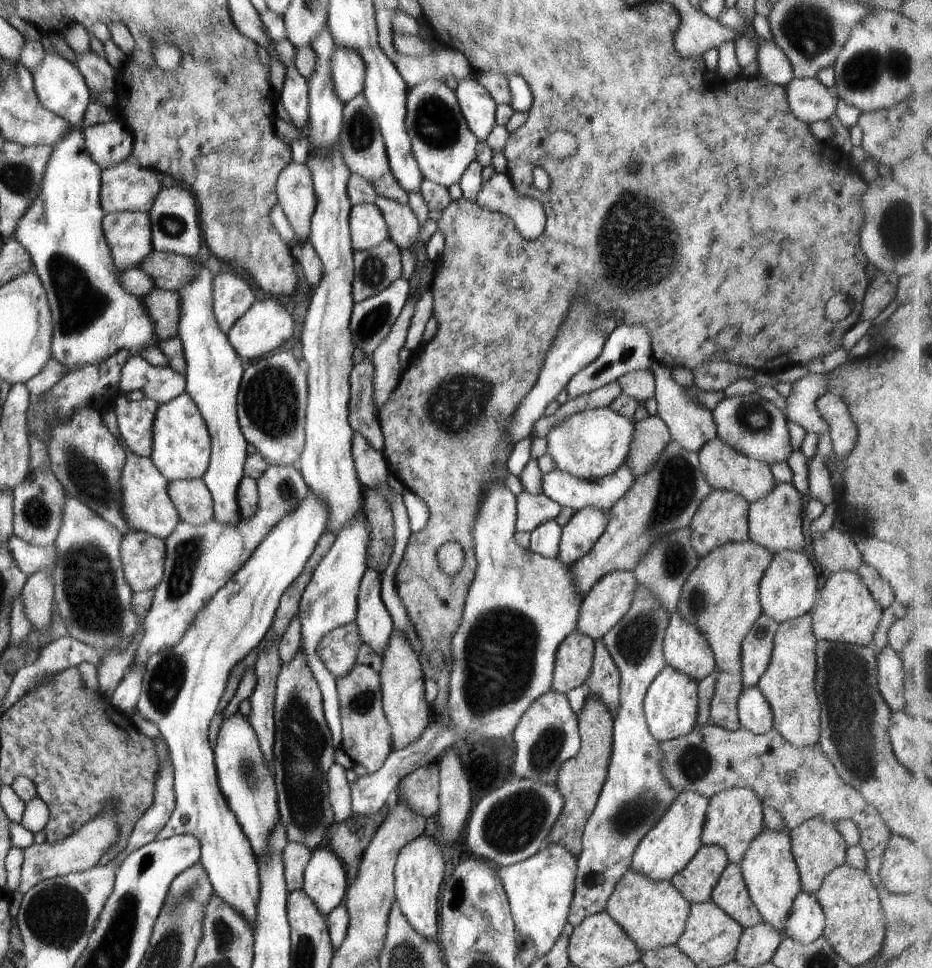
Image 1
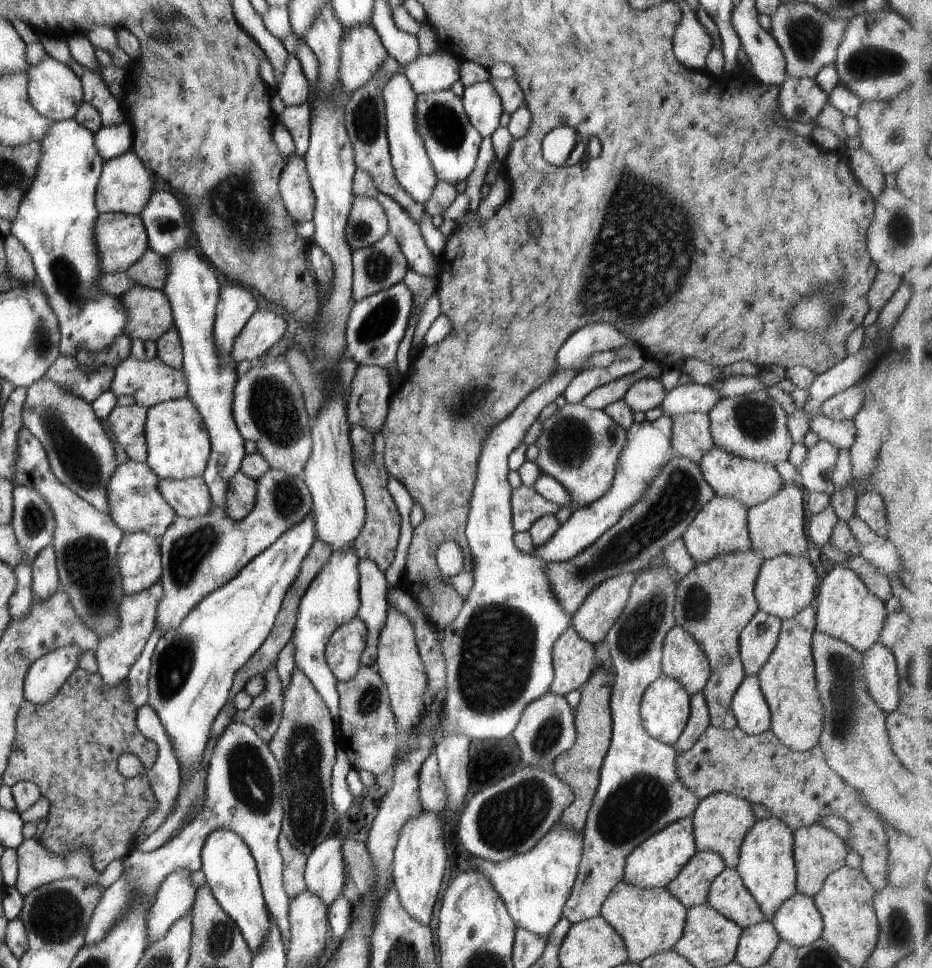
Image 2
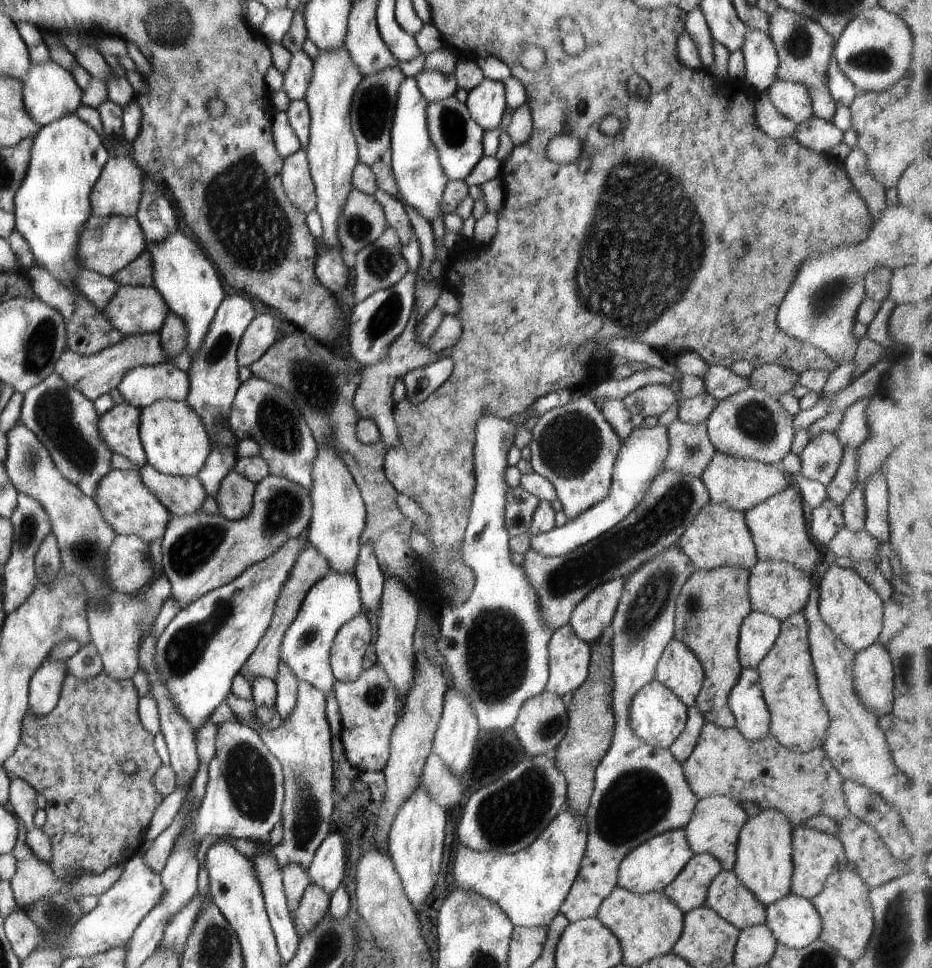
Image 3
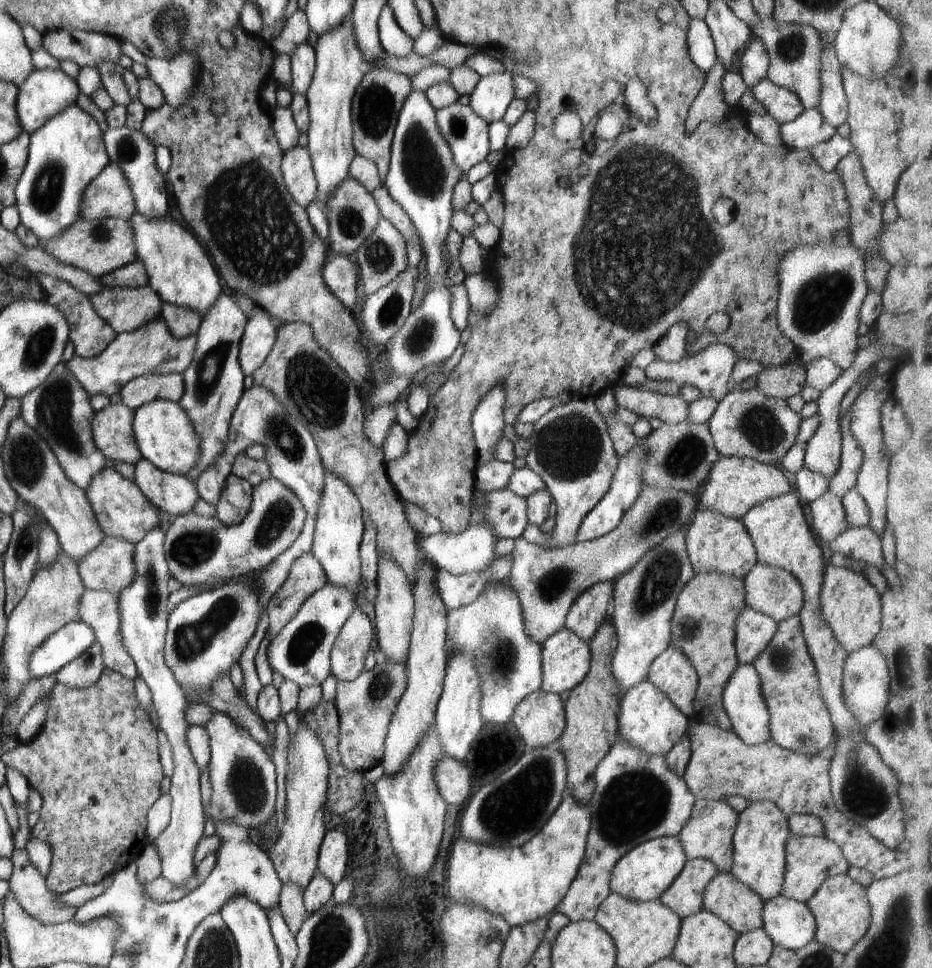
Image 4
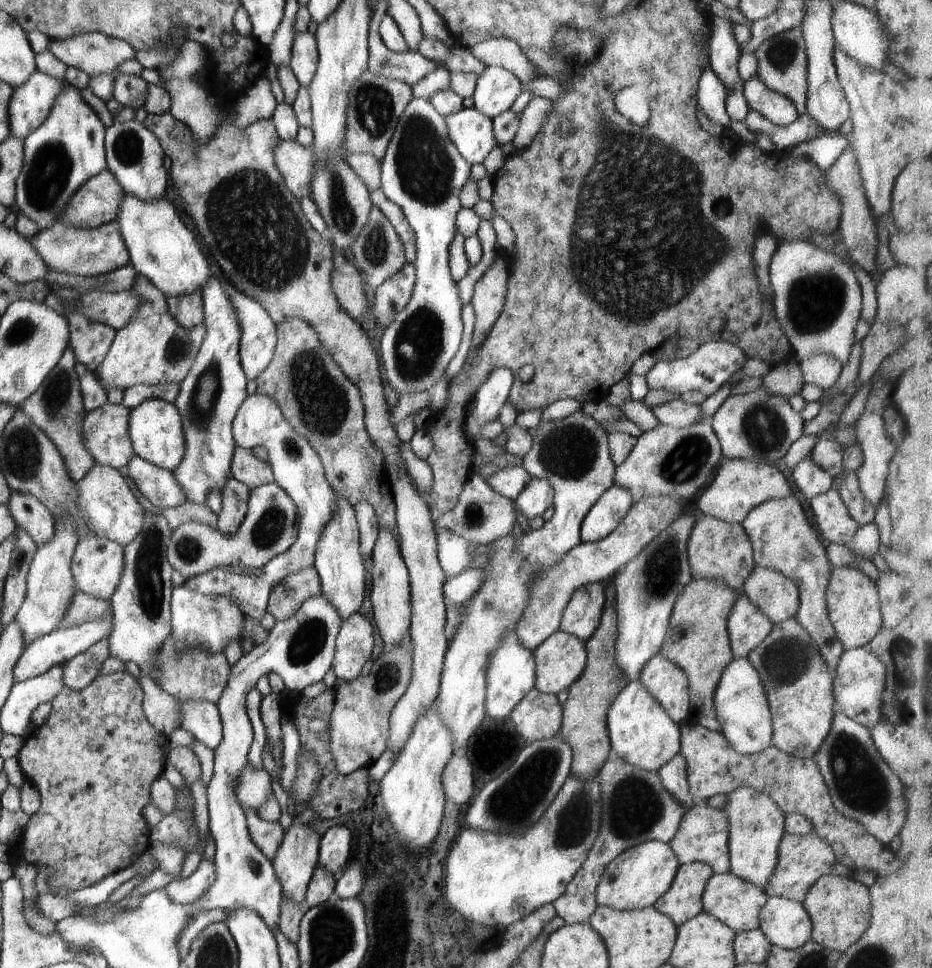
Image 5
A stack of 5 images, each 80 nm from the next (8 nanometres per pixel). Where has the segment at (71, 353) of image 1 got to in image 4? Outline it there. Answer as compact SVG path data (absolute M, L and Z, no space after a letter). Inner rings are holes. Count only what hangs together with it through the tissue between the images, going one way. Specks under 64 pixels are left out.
M77 103L51 116L30 135L27 163L15 188L15 205L22 224L37 236L40 248L79 218L86 186L108 163L103 132L96 119Z

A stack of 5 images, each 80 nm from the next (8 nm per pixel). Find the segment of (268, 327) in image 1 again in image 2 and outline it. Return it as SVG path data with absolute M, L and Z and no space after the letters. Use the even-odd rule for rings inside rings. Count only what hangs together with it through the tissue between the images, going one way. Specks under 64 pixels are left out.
M257 308L232 344L232 360L238 364L266 356L268 351L278 344L284 330L286 324L278 314Z

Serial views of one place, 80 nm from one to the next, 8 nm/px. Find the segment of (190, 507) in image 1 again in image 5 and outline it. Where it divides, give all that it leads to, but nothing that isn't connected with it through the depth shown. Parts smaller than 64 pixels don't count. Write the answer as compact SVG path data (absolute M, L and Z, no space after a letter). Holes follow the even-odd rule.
M135 454L126 465L126 474L154 506L174 508L185 503L185 494L172 471L158 468Z

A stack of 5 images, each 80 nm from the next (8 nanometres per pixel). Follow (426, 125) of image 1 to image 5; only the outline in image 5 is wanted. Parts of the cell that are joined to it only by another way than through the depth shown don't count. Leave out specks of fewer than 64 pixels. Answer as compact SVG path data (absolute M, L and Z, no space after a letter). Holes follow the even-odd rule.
M474 106L464 107L444 118L449 137L464 160L471 165L482 165L497 146L492 119Z

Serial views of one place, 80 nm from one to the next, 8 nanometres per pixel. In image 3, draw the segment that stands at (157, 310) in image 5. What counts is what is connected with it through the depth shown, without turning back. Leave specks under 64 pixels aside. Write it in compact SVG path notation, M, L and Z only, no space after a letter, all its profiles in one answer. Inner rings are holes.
M154 332L154 334L138 334L138 336L130 336L120 340L118 344L102 350L100 354L96 356L90 356L84 358L78 353L66 350L61 358L58 358L56 365L54 366L54 374L58 374L64 384L68 384L70 388L78 390L84 398L94 401L104 394L112 393L116 386L120 385L122 381L122 376L136 368L136 366L144 366L144 364L150 364L150 366L156 366L156 364L162 364L162 362L168 362L180 370L187 372L190 366L190 354L188 350L184 349L180 354L168 358L164 348L162 348L162 342L160 342L159 332Z

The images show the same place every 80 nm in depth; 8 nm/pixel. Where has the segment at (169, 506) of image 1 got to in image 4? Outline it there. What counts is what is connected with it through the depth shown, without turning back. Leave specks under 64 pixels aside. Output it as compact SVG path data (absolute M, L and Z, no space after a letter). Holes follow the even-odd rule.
M113 465L104 467L92 477L90 484L85 488L85 496L106 537L123 538L135 545L150 529L166 525L158 512L150 506L139 486L124 478Z

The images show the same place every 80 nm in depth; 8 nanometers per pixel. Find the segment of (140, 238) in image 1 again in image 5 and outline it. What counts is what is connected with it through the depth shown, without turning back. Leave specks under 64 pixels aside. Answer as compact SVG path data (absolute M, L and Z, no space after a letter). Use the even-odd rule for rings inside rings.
M115 220L89 229L56 223L39 229L29 241L41 260L45 261L49 271L87 277L115 271L130 264L126 245Z

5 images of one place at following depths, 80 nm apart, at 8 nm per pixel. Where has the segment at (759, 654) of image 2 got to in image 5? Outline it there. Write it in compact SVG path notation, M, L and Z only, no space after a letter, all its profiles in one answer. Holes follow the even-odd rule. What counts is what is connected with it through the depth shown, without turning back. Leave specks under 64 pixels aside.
M740 592L727 618L729 645L734 659L747 656L770 634L773 622Z

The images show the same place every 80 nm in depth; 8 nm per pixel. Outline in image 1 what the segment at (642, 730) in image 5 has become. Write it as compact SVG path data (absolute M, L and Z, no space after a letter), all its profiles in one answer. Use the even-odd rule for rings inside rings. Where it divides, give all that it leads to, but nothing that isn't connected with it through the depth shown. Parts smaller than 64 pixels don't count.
M664 664L660 674L647 689L643 710L650 735L658 742L670 741L688 735L695 726L698 715L697 691L699 683Z

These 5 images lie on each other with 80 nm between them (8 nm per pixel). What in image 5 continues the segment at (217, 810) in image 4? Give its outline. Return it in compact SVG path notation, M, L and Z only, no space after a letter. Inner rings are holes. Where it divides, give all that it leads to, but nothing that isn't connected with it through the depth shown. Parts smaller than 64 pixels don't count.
M177 699L180 726L192 732L195 740L216 750L222 742L223 730L216 703L201 699ZM246 763L237 782L236 794L242 808L256 811L272 794L270 775L262 766L255 769Z

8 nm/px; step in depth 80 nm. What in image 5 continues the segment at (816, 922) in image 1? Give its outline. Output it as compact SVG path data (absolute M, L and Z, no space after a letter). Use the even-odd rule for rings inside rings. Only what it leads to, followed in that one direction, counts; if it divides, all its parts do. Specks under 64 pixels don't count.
M767 897L760 910L759 929L772 945L796 950L811 940L812 923L802 903L784 897Z

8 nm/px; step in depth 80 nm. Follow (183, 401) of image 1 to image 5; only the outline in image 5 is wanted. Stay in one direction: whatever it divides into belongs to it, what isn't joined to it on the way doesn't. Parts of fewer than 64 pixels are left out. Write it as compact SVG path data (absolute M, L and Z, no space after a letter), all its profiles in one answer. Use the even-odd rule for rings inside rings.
M148 399L131 408L128 434L135 454L158 468L171 471L183 459L185 440L182 417L174 403L162 399Z

